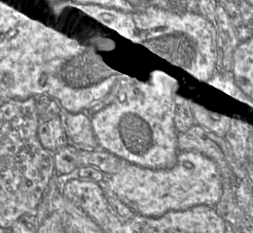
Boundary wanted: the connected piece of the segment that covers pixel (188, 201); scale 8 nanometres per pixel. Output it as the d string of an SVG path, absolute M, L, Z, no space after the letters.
M182 150L177 163L169 169L150 169L136 164L128 165L112 175L104 174L106 187L136 214L160 217L171 210L186 210L196 205L215 207L222 195L221 176L217 165L205 155Z

